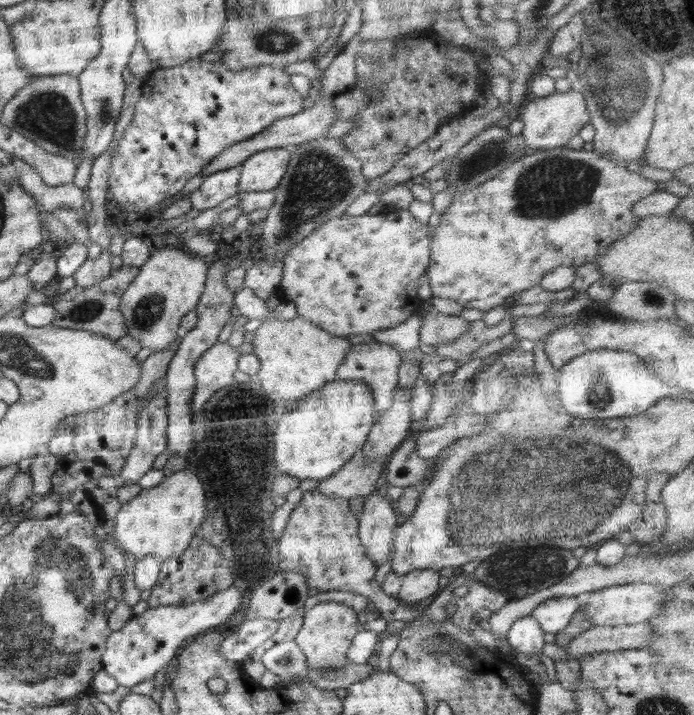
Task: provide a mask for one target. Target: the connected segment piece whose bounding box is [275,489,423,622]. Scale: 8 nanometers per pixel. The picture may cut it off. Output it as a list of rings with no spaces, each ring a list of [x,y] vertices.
[[[318,489],[304,492],[300,502],[296,504],[294,510],[290,513],[288,522],[277,540],[275,556],[278,556],[277,561],[282,572],[294,571],[302,574],[310,589],[315,589],[317,592],[348,591],[368,597],[372,607],[381,613],[380,618],[386,621],[402,620],[412,622],[423,613],[413,605],[403,604],[395,596],[386,594],[381,589],[381,584],[374,579],[377,568],[375,562],[368,558],[368,555],[364,552],[364,546],[362,546],[359,539],[359,520],[350,511],[348,499],[323,495]]]

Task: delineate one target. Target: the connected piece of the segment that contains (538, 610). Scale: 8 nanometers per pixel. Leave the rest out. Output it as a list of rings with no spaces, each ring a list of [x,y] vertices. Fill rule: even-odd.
[[[578,597],[548,599],[533,608],[531,615],[539,622],[545,633],[557,633],[568,626],[570,619],[579,609],[580,603]]]

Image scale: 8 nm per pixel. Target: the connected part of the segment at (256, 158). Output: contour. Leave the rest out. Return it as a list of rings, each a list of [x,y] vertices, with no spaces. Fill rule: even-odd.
[[[273,148],[254,153],[240,164],[239,192],[275,190],[287,171],[290,148]]]

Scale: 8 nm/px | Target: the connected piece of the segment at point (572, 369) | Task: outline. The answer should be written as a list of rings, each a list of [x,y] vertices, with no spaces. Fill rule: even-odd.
[[[598,349],[580,354],[558,369],[560,384],[558,393],[560,407],[583,419],[603,419],[632,416],[650,408],[660,398],[670,396],[672,388],[662,388],[660,380],[654,380],[648,365],[637,354],[627,350]]]

